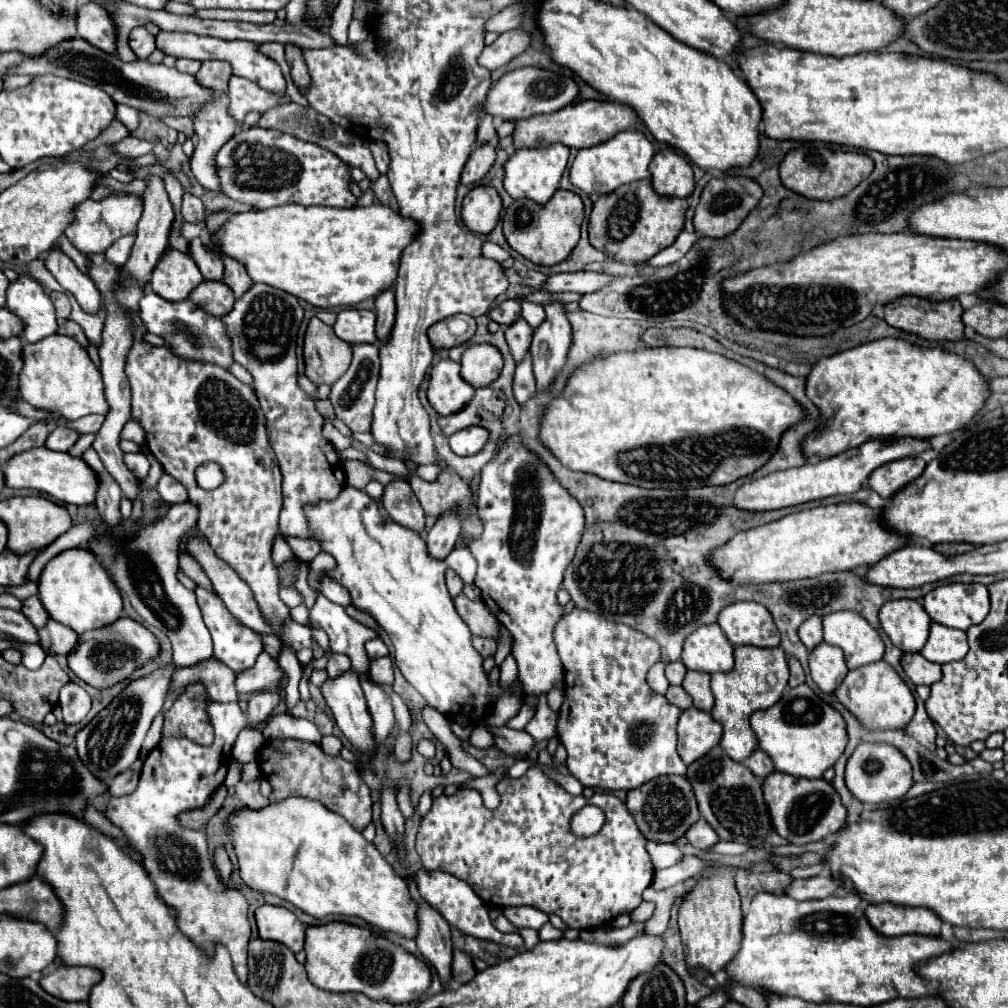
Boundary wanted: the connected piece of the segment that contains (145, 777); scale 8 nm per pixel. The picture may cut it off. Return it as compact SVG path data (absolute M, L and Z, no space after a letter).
M259 691L249 699L247 709L241 709L237 703L209 703L207 711L215 729L215 741L209 747L199 747L193 741L187 741L185 737L173 737L173 739L161 739L161 743L149 753L149 757L143 763L141 769L141 779L139 785L135 789L135 793L127 795L127 797L111 797L109 807L107 807L107 819L121 827L123 833L127 835L129 843L137 849L137 853L143 859L143 865L151 877L151 881L155 883L157 891L161 893L163 901L171 907L175 907L179 919L177 919L177 927L203 951L213 953L217 945L223 945L229 949L231 959L233 959L233 969L239 977L241 983L247 983L247 945L249 945L249 935L251 935L251 925L247 919L247 899L233 889L225 889L219 873L213 865L213 857L207 851L207 839L205 839L205 831L189 831L183 829L177 823L177 815L185 809L195 809L195 807L203 807L203 803L209 799L209 795L225 781L227 775L227 765L231 759L231 747L239 735L241 729L249 727L249 725L257 725L267 721L269 715L273 713L273 709L279 705L279 693L277 691Z

